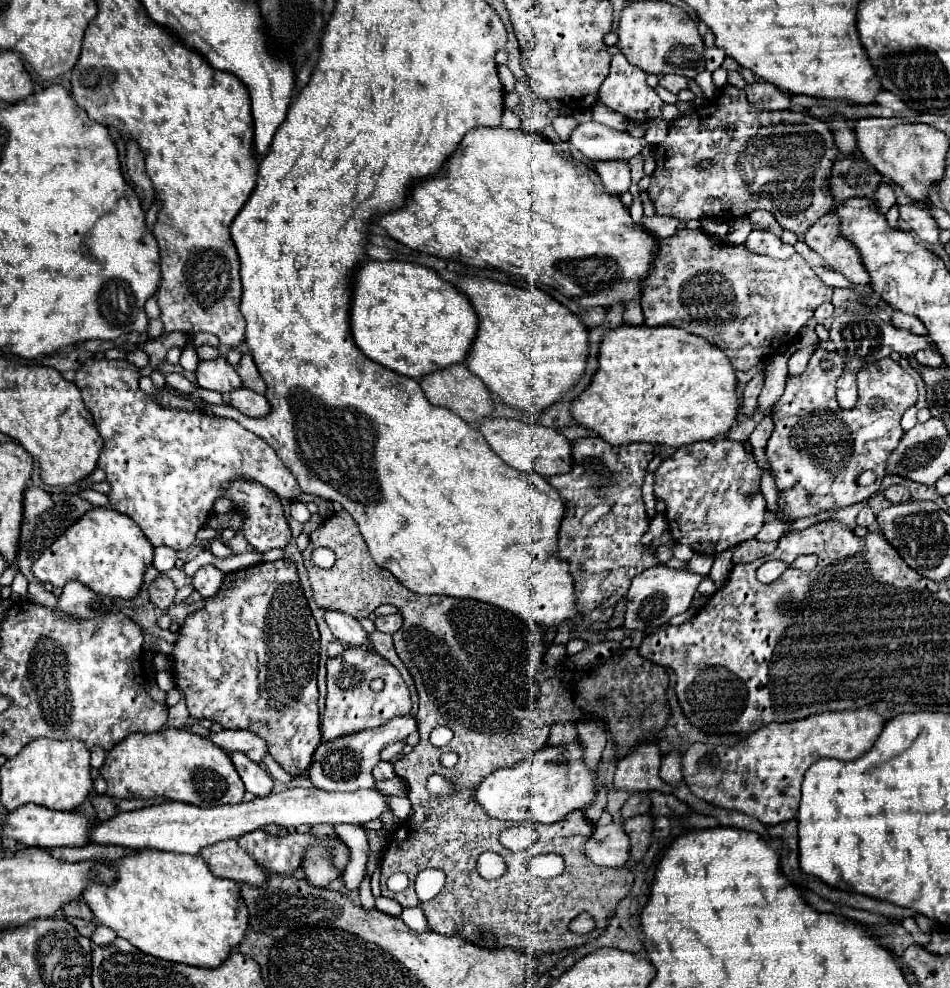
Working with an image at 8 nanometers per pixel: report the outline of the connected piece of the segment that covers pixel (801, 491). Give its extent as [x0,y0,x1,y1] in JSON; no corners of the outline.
[766,348,916,520]

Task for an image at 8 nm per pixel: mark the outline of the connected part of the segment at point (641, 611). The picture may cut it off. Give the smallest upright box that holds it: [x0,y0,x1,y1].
[624,566,702,630]

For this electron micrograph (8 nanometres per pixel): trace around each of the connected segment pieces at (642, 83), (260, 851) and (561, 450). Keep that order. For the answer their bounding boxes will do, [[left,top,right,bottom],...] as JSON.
[[596,54,662,122],[238,830,312,874],[478,418,574,478]]

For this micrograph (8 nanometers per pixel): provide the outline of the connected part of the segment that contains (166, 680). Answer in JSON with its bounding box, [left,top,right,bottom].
[155,671,176,692]

